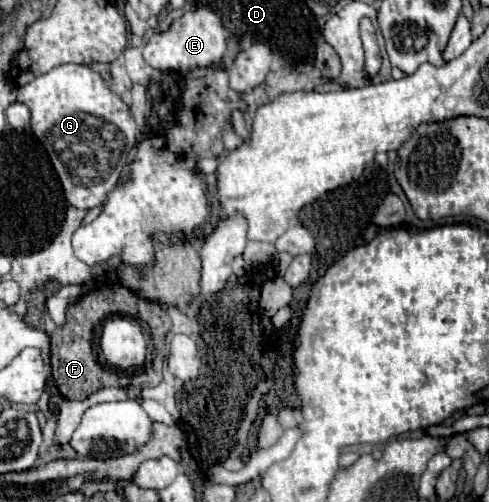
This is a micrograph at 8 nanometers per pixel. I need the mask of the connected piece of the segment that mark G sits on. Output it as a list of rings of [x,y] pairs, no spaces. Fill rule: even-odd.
[[[60,65],[52,71],[36,77],[32,83],[18,89],[18,101],[30,109],[30,129],[38,141],[44,141],[44,149],[48,149],[48,157],[58,173],[62,183],[66,201],[76,209],[92,209],[104,201],[112,183],[116,185],[120,173],[126,169],[130,149],[136,141],[136,123],[128,105],[116,97],[110,85],[96,73],[90,65]]]

